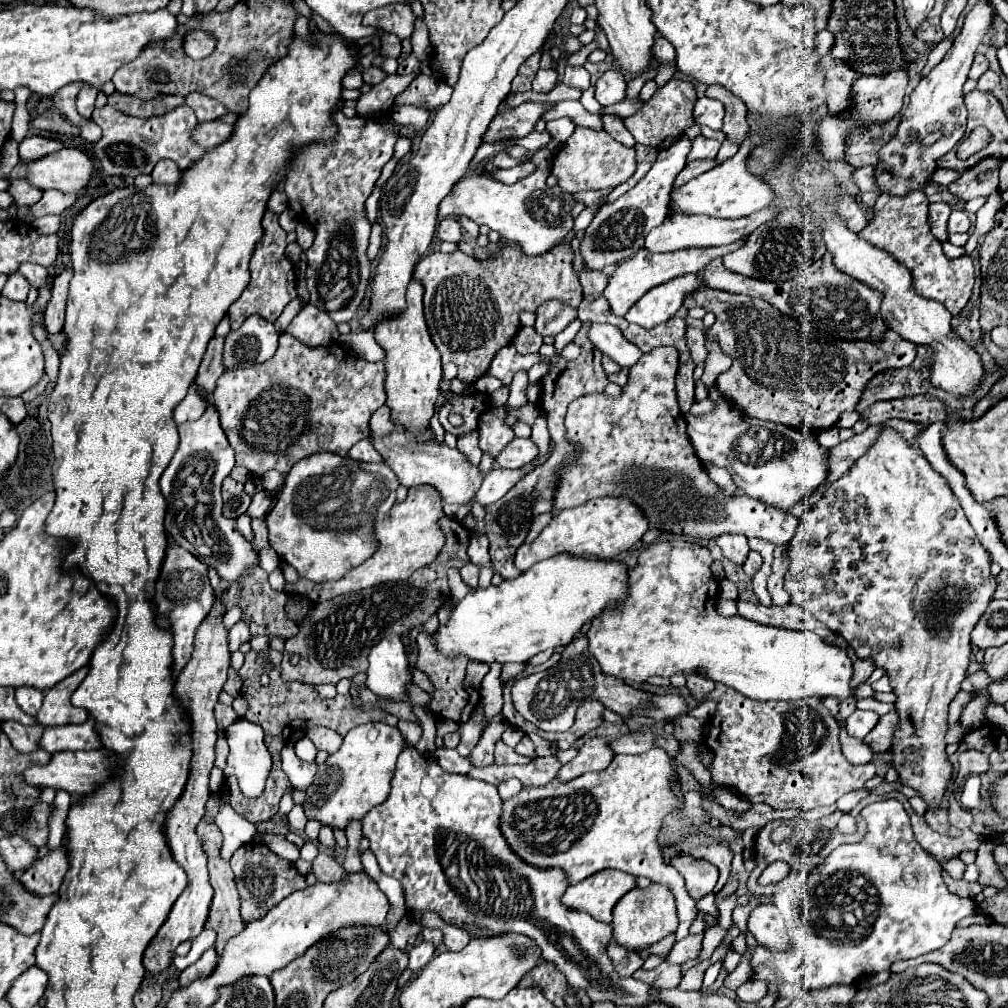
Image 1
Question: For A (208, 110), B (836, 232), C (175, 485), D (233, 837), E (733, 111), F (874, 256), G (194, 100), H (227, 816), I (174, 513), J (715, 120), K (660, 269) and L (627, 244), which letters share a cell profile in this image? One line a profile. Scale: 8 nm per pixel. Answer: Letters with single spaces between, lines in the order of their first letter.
A G
B F
C I
D H
E
J
K
L

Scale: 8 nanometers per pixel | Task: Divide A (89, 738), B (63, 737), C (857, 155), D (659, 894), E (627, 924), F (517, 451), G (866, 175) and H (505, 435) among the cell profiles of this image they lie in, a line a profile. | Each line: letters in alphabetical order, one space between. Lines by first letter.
A B
C
D E
F
G
H

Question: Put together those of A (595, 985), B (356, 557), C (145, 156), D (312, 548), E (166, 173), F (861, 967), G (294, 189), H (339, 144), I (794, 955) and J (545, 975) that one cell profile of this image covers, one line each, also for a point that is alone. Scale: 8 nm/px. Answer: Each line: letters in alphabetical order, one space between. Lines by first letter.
A
B D
C
E
F I
G H
J

